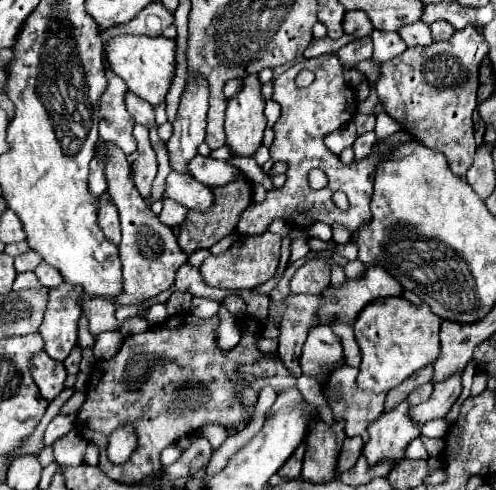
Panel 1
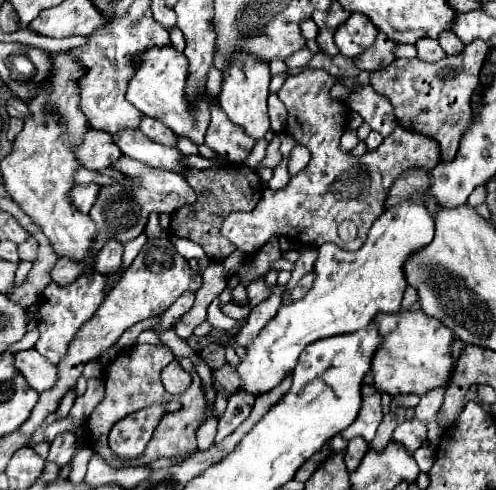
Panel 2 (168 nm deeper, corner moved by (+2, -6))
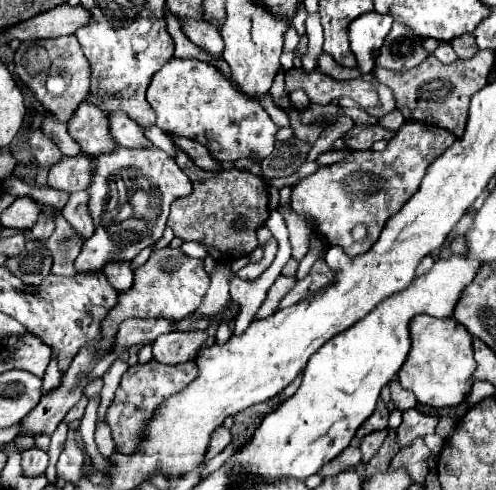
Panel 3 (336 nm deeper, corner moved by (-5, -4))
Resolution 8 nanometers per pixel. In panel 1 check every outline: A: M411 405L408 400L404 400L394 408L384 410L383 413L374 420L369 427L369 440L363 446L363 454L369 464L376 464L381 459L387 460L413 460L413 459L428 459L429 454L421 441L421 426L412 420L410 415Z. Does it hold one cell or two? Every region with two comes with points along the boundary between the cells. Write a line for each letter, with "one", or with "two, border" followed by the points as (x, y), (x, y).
A: two, border (420, 438), (416, 436), (402, 450), (403, 459)

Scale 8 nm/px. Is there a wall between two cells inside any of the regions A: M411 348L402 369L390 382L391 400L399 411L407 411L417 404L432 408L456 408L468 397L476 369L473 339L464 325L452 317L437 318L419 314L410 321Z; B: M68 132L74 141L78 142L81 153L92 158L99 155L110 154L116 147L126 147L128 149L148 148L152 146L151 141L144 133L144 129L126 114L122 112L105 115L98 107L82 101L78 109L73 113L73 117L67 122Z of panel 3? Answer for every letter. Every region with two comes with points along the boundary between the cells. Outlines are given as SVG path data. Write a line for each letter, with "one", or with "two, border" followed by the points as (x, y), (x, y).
A: two, border (396, 377), (404, 388), (409, 389), (414, 394), (415, 400), (418, 403)
B: two, border (108, 116), (110, 135), (118, 145)

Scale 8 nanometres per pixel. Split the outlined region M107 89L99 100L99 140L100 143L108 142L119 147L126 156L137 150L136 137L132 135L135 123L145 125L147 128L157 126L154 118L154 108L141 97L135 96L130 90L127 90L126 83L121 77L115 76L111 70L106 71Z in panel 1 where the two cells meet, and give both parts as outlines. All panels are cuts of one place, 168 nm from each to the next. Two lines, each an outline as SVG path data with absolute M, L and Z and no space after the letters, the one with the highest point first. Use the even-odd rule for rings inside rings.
M111 70L106 75L107 89L99 100L99 140L116 145L128 156L136 152L137 140L132 135L135 121L124 104L127 86Z
M126 90L124 104L126 105L128 113L132 115L135 123L145 125L147 128L157 126L154 120L155 106L147 104L147 101L144 101L141 97L135 96L130 90Z

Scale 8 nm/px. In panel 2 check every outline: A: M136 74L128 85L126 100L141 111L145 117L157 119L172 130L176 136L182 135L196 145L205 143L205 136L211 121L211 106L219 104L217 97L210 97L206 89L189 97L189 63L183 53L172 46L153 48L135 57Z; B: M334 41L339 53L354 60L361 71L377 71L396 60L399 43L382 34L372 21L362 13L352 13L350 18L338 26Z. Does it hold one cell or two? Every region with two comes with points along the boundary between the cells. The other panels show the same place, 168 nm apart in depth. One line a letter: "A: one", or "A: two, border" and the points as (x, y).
A: one
B: two, border (379, 32), (372, 44), (353, 59)

